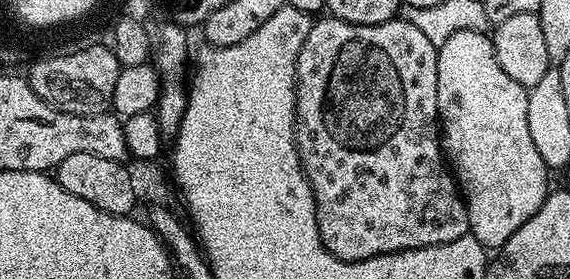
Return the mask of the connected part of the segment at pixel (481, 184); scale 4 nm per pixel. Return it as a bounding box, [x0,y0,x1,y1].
[437,29,551,248]

